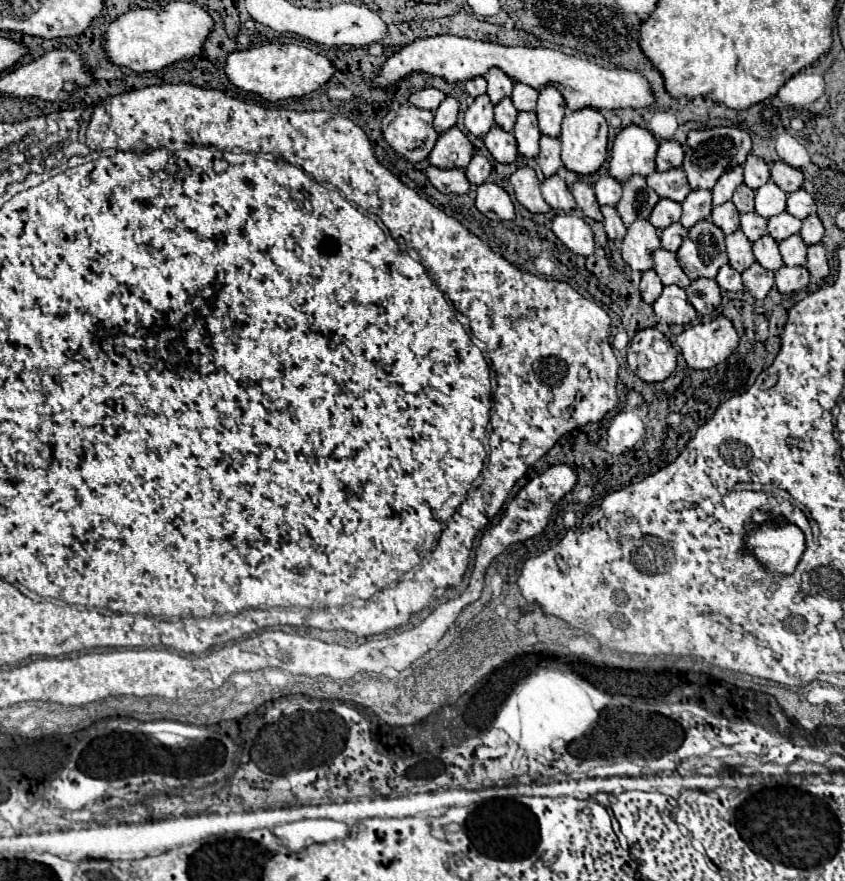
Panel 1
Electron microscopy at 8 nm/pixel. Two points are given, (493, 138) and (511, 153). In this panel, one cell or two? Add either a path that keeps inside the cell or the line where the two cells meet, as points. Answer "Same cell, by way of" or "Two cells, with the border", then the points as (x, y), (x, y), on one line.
Same cell, by way of (501, 142), (507, 150)

